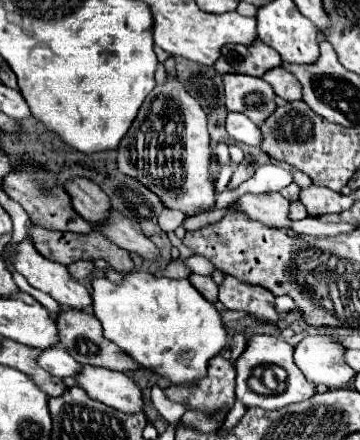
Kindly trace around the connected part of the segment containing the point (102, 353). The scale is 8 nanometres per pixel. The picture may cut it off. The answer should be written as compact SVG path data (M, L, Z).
M63 309L57 319L57 329L59 329L59 343L75 357L77 363L87 363L87 365L97 365L105 369L117 369L117 371L131 371L137 369L139 365L125 355L125 351L119 351L115 343L111 343L107 337L103 337L103 329L99 327L99 319L95 319L93 313L79 311L79 309Z

